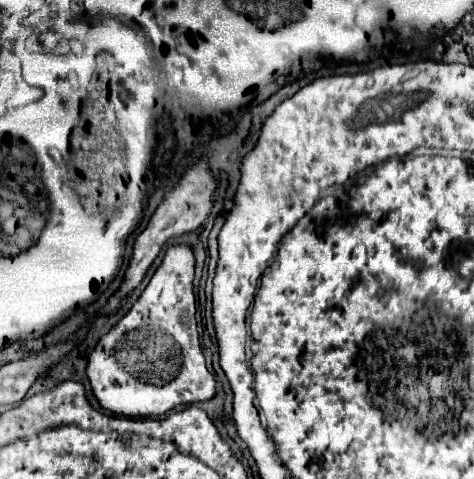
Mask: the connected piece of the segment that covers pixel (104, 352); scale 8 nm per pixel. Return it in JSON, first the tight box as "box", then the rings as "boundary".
{"box":[88,246,216,418],"boundary":[[[172,246],[150,284],[132,306],[132,310],[104,336],[88,358],[88,378],[98,402],[112,410],[114,414],[148,418],[162,416],[168,410],[194,404],[202,400],[210,400],[216,394],[216,382],[212,374],[206,370],[204,354],[200,348],[200,336],[196,330],[196,302],[192,292],[194,280],[194,254],[190,246]]]}

